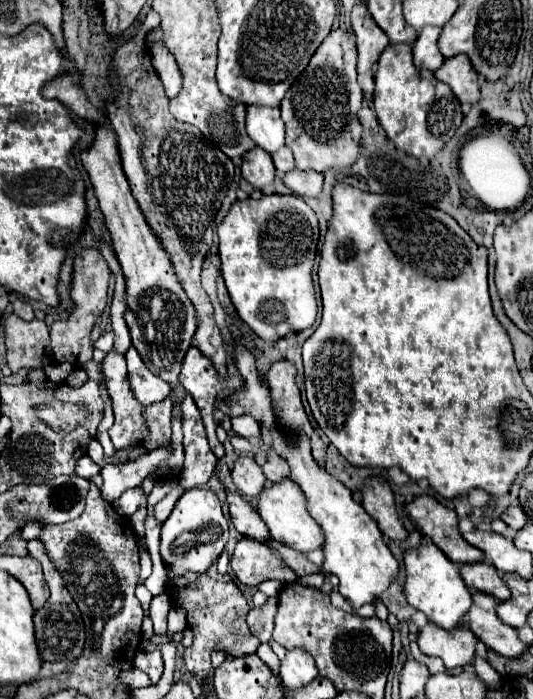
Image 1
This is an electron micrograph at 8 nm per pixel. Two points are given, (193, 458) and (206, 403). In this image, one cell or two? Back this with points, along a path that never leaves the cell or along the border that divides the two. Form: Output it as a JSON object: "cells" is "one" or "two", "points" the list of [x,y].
{"cells":"two","points":[[187,393],[193,397],[201,413],[209,446],[211,446],[211,450],[218,460]]}

